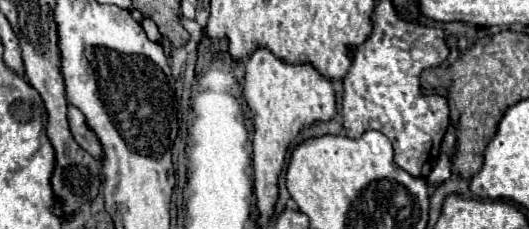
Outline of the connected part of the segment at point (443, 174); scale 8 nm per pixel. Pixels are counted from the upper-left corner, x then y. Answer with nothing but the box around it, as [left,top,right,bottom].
[426,154,451,188]

